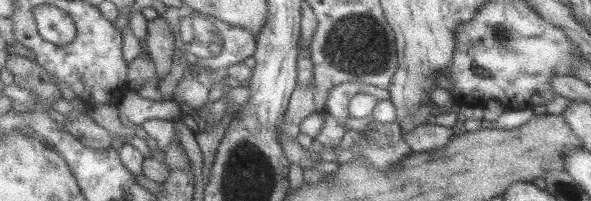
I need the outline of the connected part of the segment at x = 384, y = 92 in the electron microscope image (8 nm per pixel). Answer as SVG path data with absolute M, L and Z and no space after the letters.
M351 82L338 86L330 92L330 97L326 101L326 110L334 115L343 126L346 125L344 121L351 117L349 107L352 98L360 92L372 94L378 100L391 99L392 97L389 89L381 89L374 85L367 85L366 83Z

